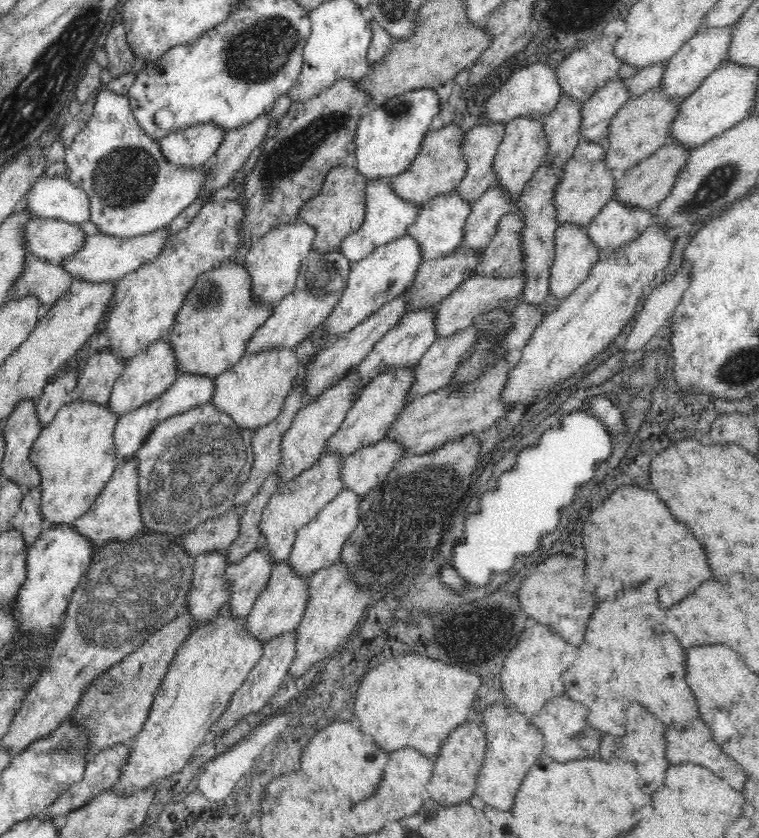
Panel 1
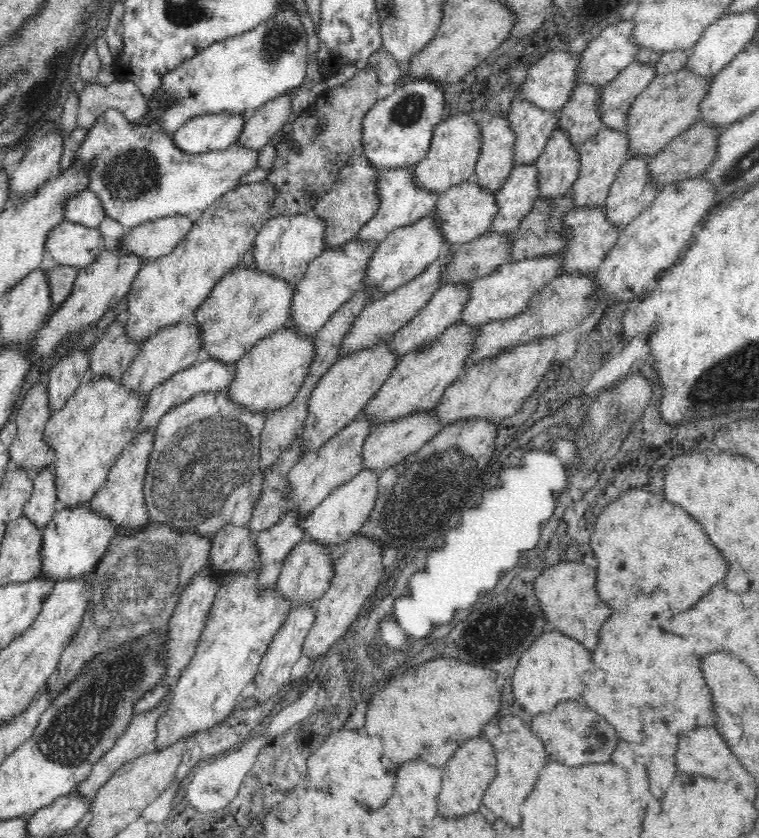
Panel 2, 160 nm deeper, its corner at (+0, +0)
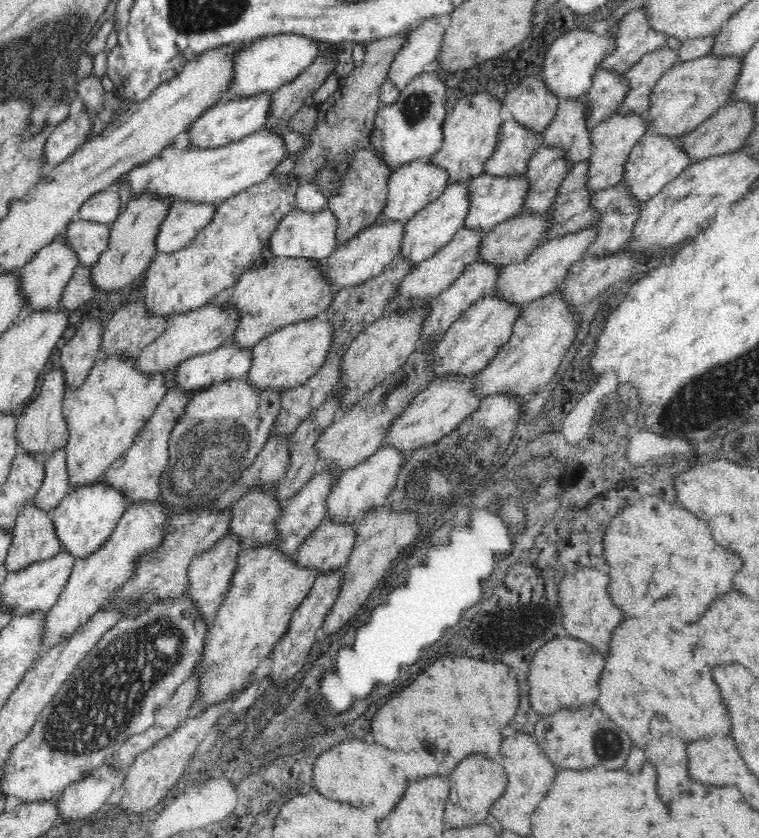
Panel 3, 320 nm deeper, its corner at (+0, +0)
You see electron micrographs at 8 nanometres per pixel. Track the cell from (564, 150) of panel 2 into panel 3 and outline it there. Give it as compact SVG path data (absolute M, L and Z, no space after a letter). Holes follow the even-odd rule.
M582 96L578 99L560 99L556 116L543 135L548 146L565 151L564 159L572 167L591 155L590 132L586 123L586 102Z

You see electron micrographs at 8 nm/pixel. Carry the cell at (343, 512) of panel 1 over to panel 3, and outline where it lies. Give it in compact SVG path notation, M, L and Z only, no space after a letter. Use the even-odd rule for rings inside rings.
M383 445L360 465L348 468L339 475L337 483L333 485L331 496L328 496L326 519L329 522L352 523L367 511L385 505L388 493L392 492L399 472L407 460L408 453L397 450L396 447Z

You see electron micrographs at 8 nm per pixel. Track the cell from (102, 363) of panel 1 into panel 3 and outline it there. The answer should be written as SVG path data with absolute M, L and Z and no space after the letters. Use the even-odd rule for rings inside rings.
M144 300L129 301L103 327L101 355L125 354L137 358L145 346L165 331L168 318L149 314Z

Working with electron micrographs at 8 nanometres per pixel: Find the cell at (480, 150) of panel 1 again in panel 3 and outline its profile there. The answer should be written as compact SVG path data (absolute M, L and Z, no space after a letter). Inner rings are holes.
M514 119L506 121L501 124L500 140L484 162L484 172L498 177L523 174L533 154L546 146L543 132L533 134Z

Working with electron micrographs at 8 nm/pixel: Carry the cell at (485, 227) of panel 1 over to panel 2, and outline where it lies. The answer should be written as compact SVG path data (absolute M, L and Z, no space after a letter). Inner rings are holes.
M535 163L515 166L507 181L497 191L499 206L489 228L492 232L514 232L538 199L537 168Z

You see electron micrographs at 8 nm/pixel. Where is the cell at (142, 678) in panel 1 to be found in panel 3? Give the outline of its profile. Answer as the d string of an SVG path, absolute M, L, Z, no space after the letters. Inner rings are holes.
M224 534L214 547L196 556L189 565L189 587L186 589L186 594L193 599L193 610L196 610L205 622L210 623L215 618L216 612L224 602L224 597L236 572L237 558L241 550L241 539L234 534Z

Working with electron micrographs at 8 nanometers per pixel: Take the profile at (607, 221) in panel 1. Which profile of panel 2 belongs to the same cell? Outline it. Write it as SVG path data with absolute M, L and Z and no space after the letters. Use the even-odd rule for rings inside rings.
M643 155L628 157L616 174L604 207L609 222L617 227L631 223L656 198L659 188L649 176L649 160Z

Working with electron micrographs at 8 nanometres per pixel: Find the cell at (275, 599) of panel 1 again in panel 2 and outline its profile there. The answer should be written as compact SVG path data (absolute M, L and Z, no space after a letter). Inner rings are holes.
M299 542L284 559L280 577L275 584L277 594L294 605L306 600L319 599L328 589L333 578L333 548L316 542Z

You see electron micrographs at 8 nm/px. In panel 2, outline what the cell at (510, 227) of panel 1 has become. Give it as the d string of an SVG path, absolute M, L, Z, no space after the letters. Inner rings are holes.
M572 189L568 190L563 198L544 199L538 197L536 203L529 209L529 213L521 220L521 223L512 232L512 236L510 236L513 239L513 250L510 254L510 261L516 262L524 259L535 259L536 257L552 253L562 253L562 250L566 246L565 239L560 235L562 229L565 228L563 218L574 207Z

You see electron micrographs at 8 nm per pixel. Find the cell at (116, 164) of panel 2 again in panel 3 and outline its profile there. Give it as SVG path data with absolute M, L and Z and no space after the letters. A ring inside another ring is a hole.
M264 128L218 148L180 150L176 146L166 146L158 158L137 165L126 178L130 180L134 194L150 190L160 196L174 196L174 201L188 198L194 203L219 205L238 192L264 182L290 156L281 135L276 130Z

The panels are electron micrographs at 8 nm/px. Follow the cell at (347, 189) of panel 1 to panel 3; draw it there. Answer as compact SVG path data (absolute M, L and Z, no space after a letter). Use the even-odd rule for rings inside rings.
M373 147L360 149L350 157L349 167L343 175L339 195L328 197L327 208L336 215L337 240L349 241L360 231L382 220L382 212L387 203L387 182L393 168L388 166Z

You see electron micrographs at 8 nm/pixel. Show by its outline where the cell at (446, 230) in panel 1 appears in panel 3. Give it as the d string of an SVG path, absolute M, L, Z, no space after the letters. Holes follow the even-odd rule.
M486 172L473 177L469 182L469 211L465 217L465 226L469 230L489 231L497 224L522 213L525 208L525 196L529 193L529 178L525 173L516 176L492 176Z

